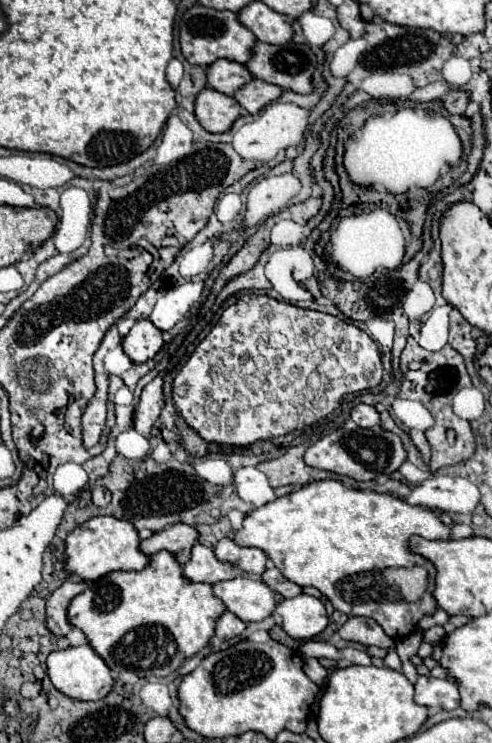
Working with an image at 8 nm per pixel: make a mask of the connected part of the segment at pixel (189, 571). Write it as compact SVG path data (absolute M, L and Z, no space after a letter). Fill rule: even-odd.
M196 543L190 561L182 567L182 573L192 583L214 585L218 581L228 581L240 577L242 571L230 563L222 563L214 557L214 551L202 543Z

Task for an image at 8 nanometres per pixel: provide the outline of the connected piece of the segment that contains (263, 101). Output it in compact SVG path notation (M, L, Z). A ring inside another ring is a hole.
M252 79L250 83L246 83L242 89L238 89L238 93L234 93L232 97L240 103L240 107L244 107L250 115L260 113L262 107L266 107L268 103L276 101L280 97L282 89L276 85L270 85L266 81L260 79Z

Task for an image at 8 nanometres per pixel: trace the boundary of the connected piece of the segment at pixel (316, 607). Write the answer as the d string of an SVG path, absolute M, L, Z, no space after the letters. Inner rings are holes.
M300 593L292 599L280 599L274 611L282 617L282 629L292 639L300 641L314 639L330 623L324 611L324 603L306 593Z

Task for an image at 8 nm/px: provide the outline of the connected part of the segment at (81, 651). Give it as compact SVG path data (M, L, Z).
M80 645L80 647L68 647L62 651L54 651L48 655L46 659L48 665L48 675L52 685L64 693L66 697L78 699L78 701L98 701L102 697L106 697L112 689L112 677L110 677L110 669L106 667L106 663L94 653L94 649L90 645Z

